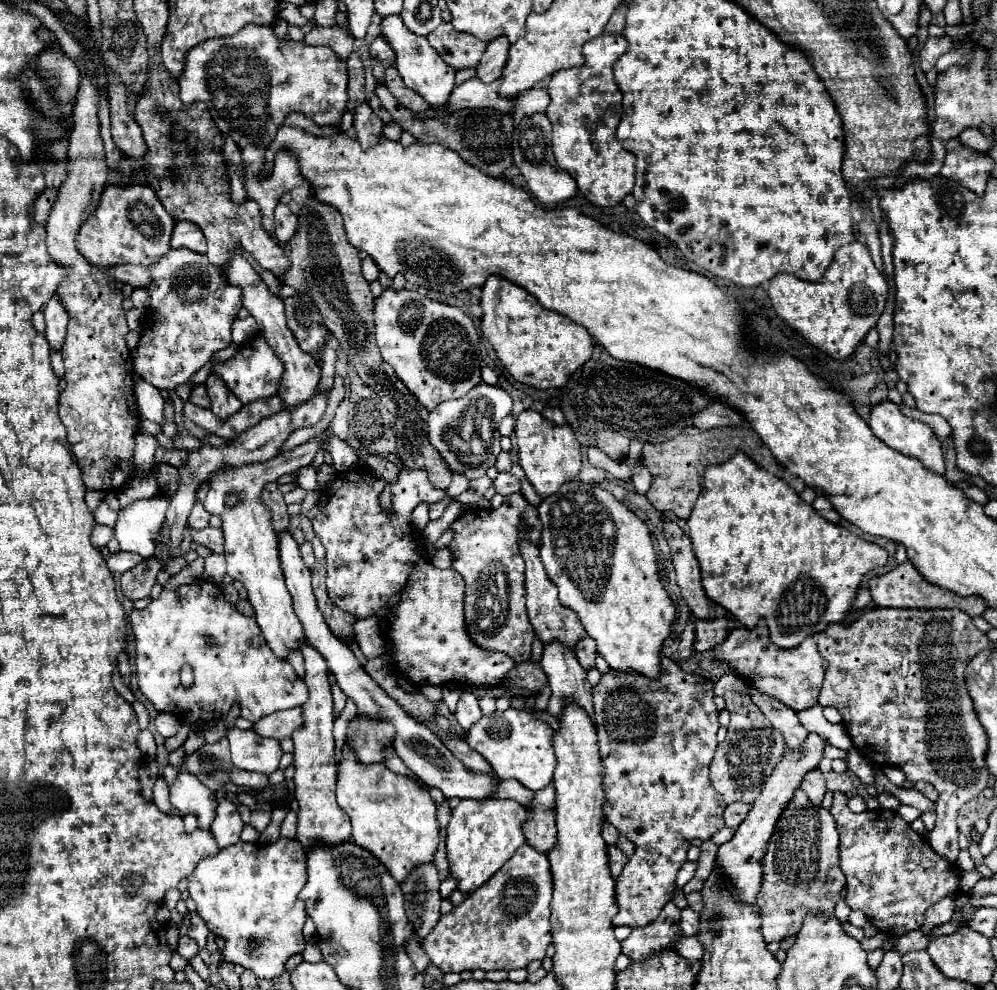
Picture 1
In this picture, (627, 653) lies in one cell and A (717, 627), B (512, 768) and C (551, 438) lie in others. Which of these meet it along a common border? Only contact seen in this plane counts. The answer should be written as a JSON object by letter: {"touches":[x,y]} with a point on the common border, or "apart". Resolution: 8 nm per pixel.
{"A":"apart","B":"apart","C":{"touches":[559,487]}}

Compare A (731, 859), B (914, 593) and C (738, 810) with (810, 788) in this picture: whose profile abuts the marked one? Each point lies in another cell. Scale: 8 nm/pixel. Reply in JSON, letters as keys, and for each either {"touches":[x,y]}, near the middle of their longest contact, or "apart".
{"A":{"touches":[804,774]},"B":"apart","C":"apart"}

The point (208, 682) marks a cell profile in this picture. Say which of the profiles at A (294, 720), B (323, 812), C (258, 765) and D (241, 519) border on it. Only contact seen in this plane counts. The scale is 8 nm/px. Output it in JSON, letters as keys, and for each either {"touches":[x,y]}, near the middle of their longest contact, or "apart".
{"A":{"touches":[274,712]},"B":{"touches":[308,690]},"C":{"touches":[211,723]},"D":{"touches":[266,640]}}

